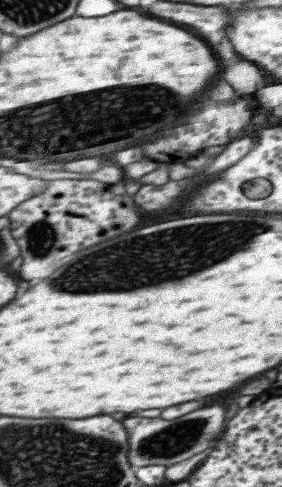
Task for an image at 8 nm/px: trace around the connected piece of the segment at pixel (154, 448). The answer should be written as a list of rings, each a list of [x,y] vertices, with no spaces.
[[[203,406],[175,420],[125,418],[123,426],[127,426],[127,434],[131,434],[131,466],[151,466],[151,464],[171,466],[203,452],[209,446],[209,442],[221,432],[223,414],[225,408],[221,406]]]

